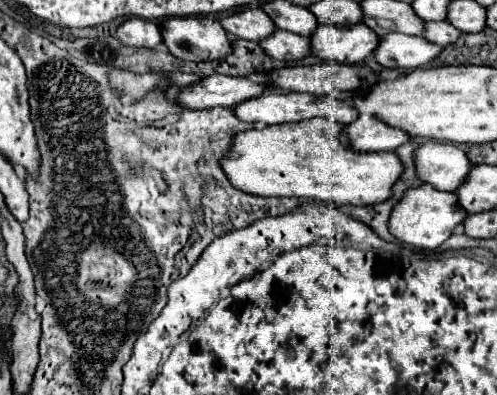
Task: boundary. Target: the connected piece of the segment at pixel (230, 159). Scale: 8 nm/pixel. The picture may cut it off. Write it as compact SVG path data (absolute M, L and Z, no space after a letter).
M310 118L292 124L254 128L234 138L234 146L222 160L232 186L250 194L322 200L334 204L376 204L392 196L394 184L404 172L396 152L354 152L340 142L344 124L330 118Z

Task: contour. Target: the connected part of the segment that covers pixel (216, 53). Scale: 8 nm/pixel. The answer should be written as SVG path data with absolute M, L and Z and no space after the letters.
M208 16L168 18L160 26L162 44L178 60L204 62L230 54L230 38L218 20Z

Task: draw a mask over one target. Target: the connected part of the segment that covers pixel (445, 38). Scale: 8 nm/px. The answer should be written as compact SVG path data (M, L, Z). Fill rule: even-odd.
M442 20L442 22L424 22L424 38L432 44L438 44L438 46L448 46L448 44L454 44L458 40L462 32L460 30L454 30L454 26L450 26L450 22Z

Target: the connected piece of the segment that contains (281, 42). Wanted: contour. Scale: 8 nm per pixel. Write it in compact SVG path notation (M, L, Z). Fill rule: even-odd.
M274 30L270 36L260 40L258 44L274 60L292 62L304 56L310 56L310 40L284 30Z

